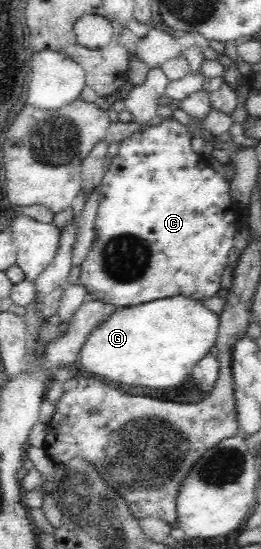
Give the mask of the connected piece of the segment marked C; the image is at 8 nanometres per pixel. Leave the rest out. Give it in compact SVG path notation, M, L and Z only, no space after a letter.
M172 116L161 118L151 126L147 126L144 132L133 133L127 137L118 149L118 154L112 158L109 168L105 171L99 186L100 201L95 220L95 238L91 244L87 258L80 264L80 283L86 286L93 299L101 300L103 304L108 302L115 306L137 306L143 302L151 302L158 298L169 298L175 295L183 295L187 298L203 300L217 294L221 289L221 275L228 265L228 258L233 249L233 238L239 229L238 220L235 219L231 204L233 197L230 195L230 183L227 183L219 173L213 171L208 160L201 154L195 154L191 149L191 135L188 127L179 123Z

